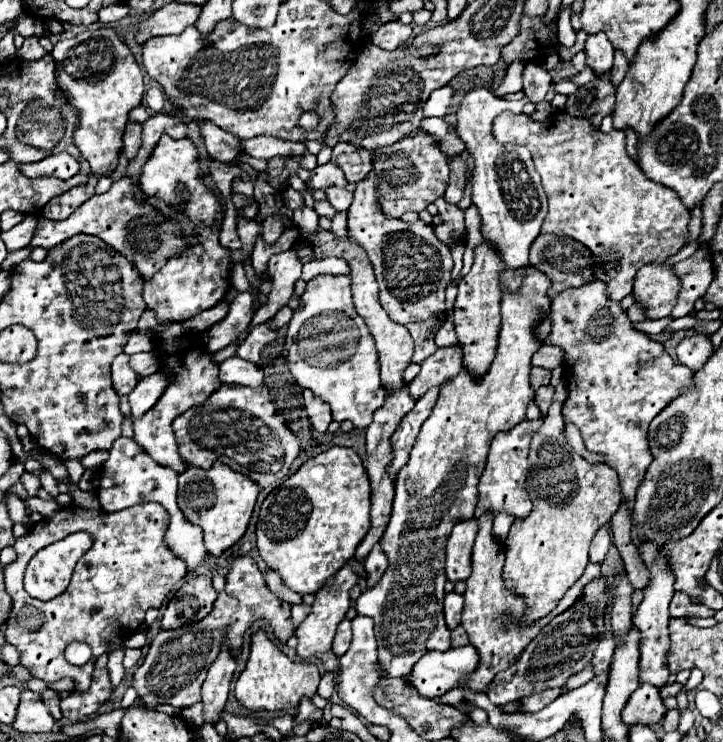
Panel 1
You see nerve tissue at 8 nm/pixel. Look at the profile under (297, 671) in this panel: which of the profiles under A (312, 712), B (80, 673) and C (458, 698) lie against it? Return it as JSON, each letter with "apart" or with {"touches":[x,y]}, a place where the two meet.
{"A":{"touches":[298,703]},"B":"apart","C":"apart"}

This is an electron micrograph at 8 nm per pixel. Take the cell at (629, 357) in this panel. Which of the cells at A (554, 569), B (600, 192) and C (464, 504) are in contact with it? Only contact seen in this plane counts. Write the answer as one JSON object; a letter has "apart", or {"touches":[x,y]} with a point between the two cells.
{"A":{"touches":[618,478]},"B":{"touches":[607,289]},"C":{"touches":[550,307]}}

